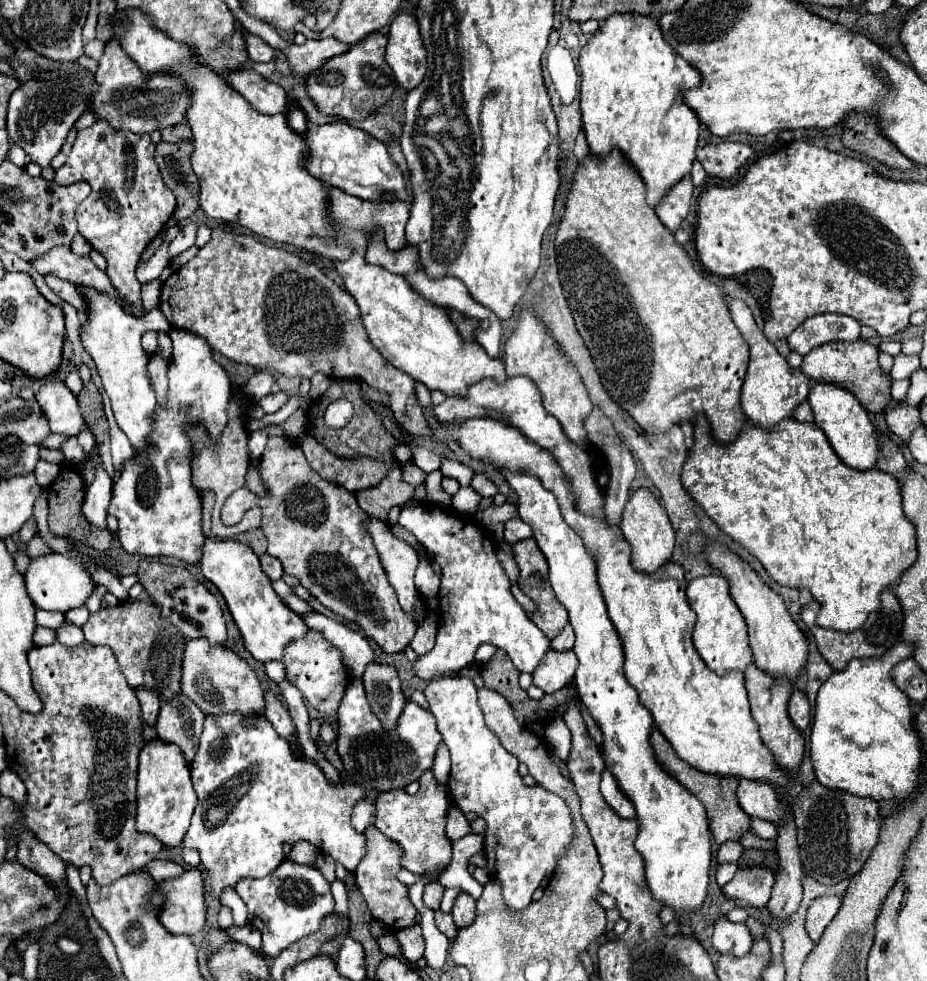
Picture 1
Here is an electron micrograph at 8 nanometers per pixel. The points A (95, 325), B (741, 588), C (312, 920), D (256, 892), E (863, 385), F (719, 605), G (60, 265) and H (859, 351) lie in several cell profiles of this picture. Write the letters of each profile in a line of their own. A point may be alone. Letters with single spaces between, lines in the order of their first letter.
A
B
C D
E H
F
G

